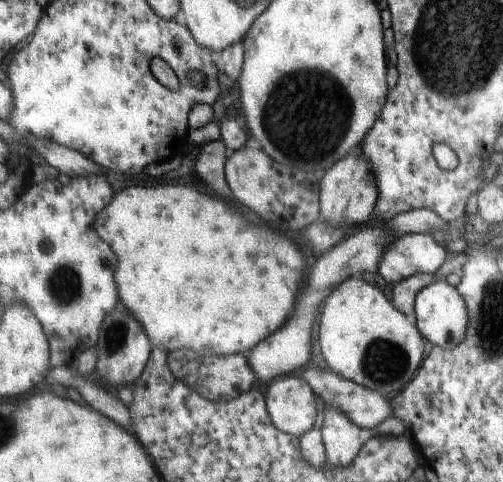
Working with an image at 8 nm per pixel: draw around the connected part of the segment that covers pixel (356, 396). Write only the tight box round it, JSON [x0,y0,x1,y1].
[302,368,394,429]

